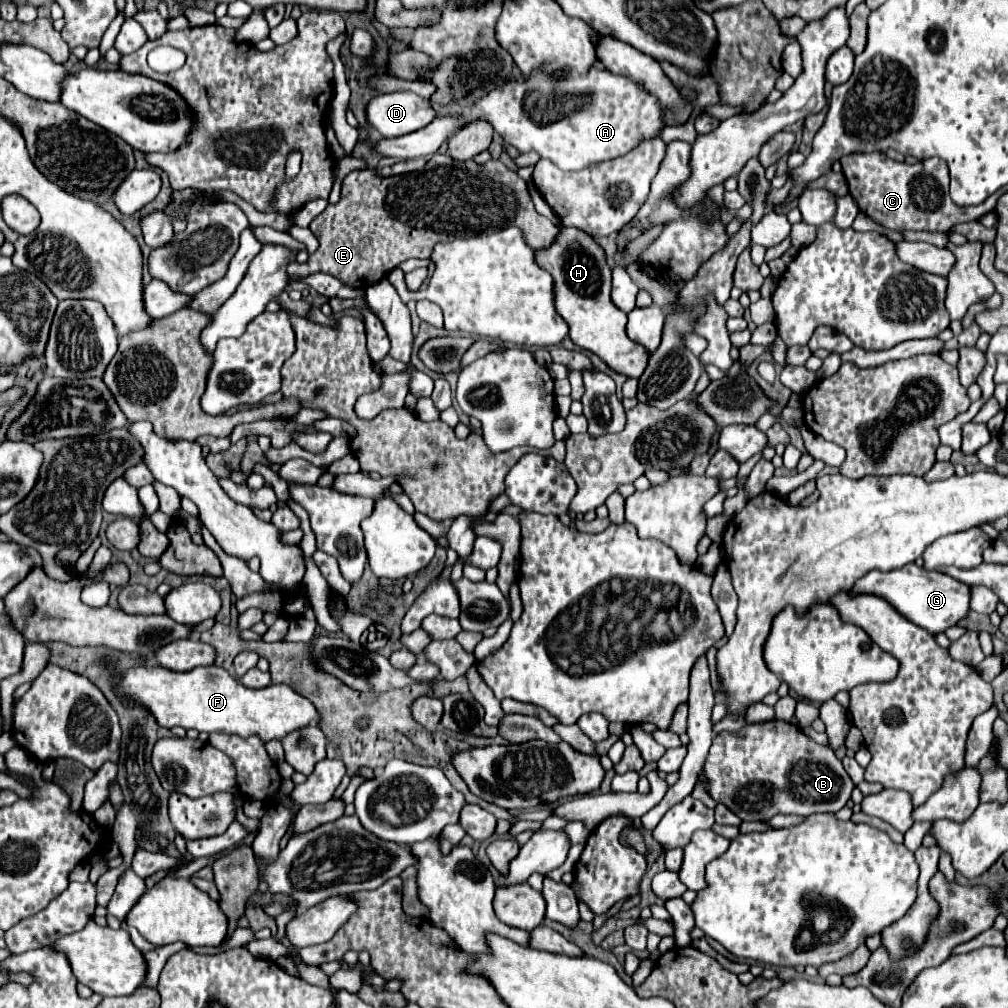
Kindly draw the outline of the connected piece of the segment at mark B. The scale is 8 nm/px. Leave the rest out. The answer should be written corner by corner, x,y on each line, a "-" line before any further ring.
767,721
757,725
745,725
739,735
737,733
719,733
713,739
709,749
707,763
703,767
709,779
709,793
717,803
725,803
741,821
769,821
773,815
813,815
813,813
827,813
839,811
851,797
853,781
845,773
841,761
835,753
811,741
799,727
787,721

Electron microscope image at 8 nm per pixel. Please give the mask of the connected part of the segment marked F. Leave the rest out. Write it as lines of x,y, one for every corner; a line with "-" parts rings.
137,667
129,669
119,681
117,693
121,697
133,697
141,701
155,715
161,727
185,727
205,733
227,733
239,735
243,739
259,735
263,743
271,739
283,739
291,731
319,725
319,713
309,699
293,693
287,685
267,685
263,689
247,689
235,677
231,677
223,667
197,667
185,673
175,673
171,669

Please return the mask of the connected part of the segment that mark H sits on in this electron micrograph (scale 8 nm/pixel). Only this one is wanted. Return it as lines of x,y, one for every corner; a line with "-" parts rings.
563,227
551,247
539,249
535,255
539,267
547,269
555,279
555,309
569,323
569,337
581,349
593,351
601,357
613,371
635,377
643,375
651,353
639,343
631,341
625,333
627,313
617,311
611,301
611,269
605,263
603,249
593,243
593,239
575,229

